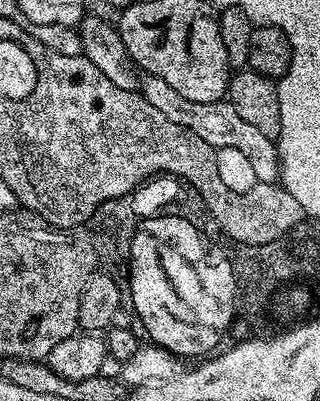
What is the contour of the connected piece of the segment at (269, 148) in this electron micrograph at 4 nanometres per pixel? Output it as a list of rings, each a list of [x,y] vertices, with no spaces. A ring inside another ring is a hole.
[[[145,74],[142,79],[142,94],[154,109],[159,109],[170,121],[190,129],[196,138],[206,141],[211,147],[217,149],[239,149],[245,157],[250,157],[250,165],[254,169],[254,177],[257,183],[276,183],[280,173],[280,154],[276,152],[276,144],[273,136],[262,133],[262,129],[254,129],[238,114],[238,109],[227,101],[218,103],[199,103],[198,101],[186,101],[182,93],[177,93],[171,85],[166,85],[158,77]]]

